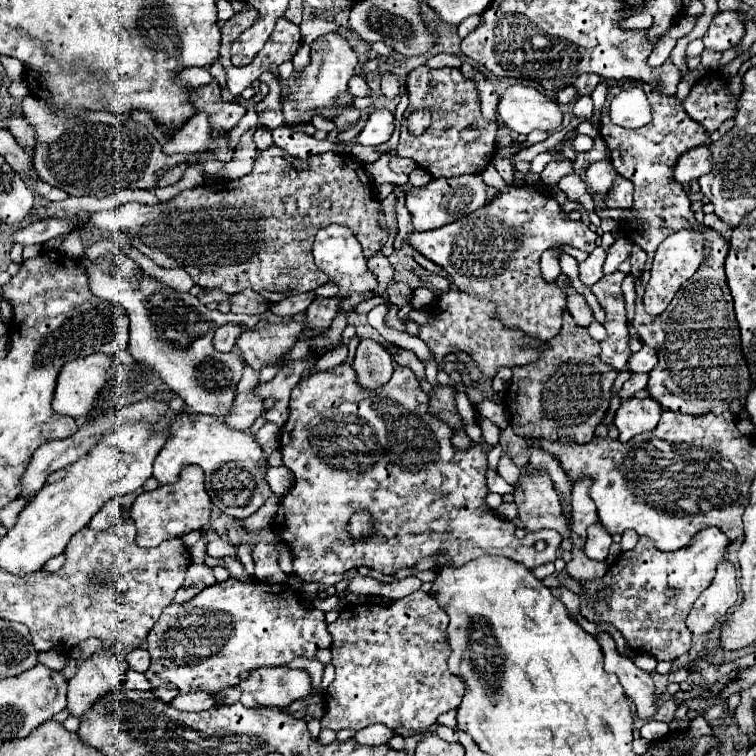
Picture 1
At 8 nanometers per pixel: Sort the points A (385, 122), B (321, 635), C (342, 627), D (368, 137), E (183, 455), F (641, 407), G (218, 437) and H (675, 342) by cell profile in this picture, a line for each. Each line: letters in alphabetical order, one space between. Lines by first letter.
A D
B
C
E G
F
H

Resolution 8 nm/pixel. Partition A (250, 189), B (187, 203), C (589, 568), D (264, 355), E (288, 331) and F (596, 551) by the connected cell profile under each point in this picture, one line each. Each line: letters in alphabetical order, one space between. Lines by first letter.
A B
C
D E
F

